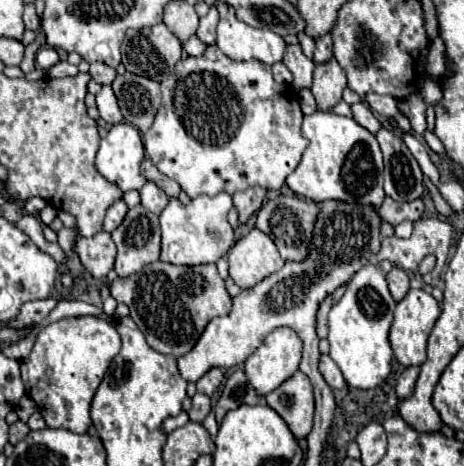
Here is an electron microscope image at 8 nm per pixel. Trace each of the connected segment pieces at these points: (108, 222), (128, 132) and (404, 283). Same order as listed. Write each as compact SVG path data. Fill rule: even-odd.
M123 199L115 201L115 203L107 209L107 215L105 215L105 221L103 221L103 231L111 233L113 229L117 229L117 227L121 225L125 213L127 213L127 205L125 205L125 201L123 201Z
M117 123L109 129L107 137L101 139L97 151L97 171L121 191L141 189L147 179L141 175L143 161L141 133L129 123Z
M393 267L391 269L391 273L387 275L387 283L389 283L391 295L393 295L395 301L401 301L407 295L407 291L411 289L409 275L403 269L399 269L399 267Z

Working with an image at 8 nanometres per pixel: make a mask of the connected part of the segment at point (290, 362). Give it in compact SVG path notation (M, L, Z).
M279 327L271 331L261 347L245 359L245 375L259 397L277 389L291 377L301 363L301 341L293 329Z

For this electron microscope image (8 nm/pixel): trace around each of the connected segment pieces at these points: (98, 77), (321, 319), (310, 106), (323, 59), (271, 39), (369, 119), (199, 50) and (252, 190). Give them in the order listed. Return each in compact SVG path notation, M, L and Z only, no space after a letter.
M91 63L91 67L89 67L91 79L99 85L111 85L111 73L115 73L115 71L103 63Z
M327 297L325 303L321 303L321 307L317 311L317 335L319 337L327 337L327 313L331 307L333 307L333 301L331 301L331 297Z
M309 89L299 91L299 99L301 99L301 109L303 109L303 113L305 113L305 115L307 115L307 113L313 113L313 111L317 109L315 99L313 99L313 95L311 95L311 91L309 91Z
M325 33L321 37L315 39L315 63L327 63L333 57L333 49L331 49L331 33Z
M219 1L217 3L221 21L217 25L217 47L235 61L249 61L257 59L267 65L273 65L283 59L287 43L281 35L255 29L243 21L237 21L233 15L233 7Z
M353 103L351 105L351 113L353 113L353 119L359 123L359 125L363 125L365 129L369 129L373 135L383 127L381 125L381 121L371 113L371 109L367 107L367 105L363 105L363 103Z
M193 35L193 37L189 37L189 39L183 43L183 49L185 49L189 55L199 57L199 55L203 55L203 51L207 49L207 45L205 45L197 35Z
M247 187L245 191L237 191L233 195L235 209L239 211L239 221L241 223L245 223L251 217L251 213L259 211L265 195L266 190L261 187Z

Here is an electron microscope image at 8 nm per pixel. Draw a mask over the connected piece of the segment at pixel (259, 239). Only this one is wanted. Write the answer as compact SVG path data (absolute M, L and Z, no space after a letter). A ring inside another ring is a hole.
M259 229L249 231L229 251L229 277L241 287L253 287L283 267L275 243Z

